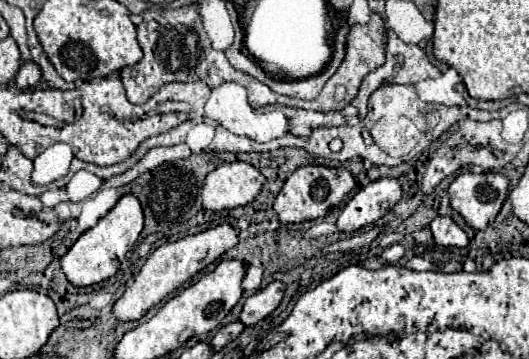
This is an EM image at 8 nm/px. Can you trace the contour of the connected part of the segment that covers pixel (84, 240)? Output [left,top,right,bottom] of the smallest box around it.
[60,194,144,286]

